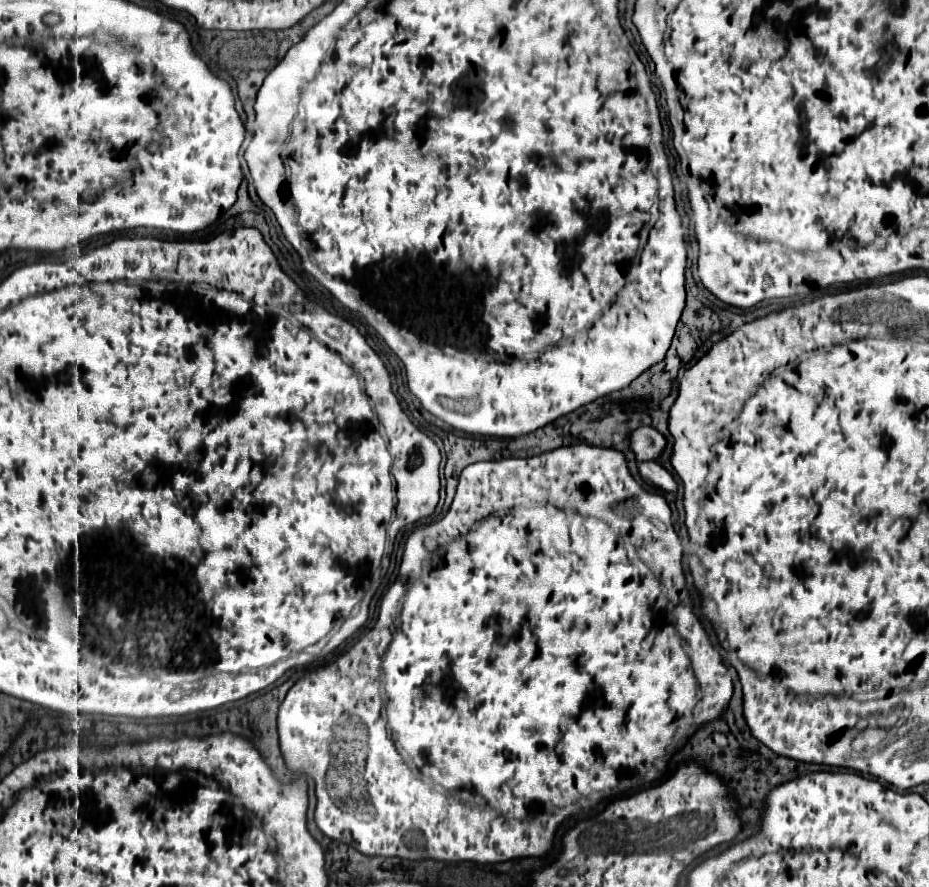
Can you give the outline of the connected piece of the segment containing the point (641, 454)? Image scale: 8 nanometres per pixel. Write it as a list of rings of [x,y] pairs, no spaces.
[[[637,428],[631,434],[631,450],[635,452],[637,462],[649,462],[661,456],[663,448],[665,448],[667,440],[661,432],[657,432],[655,428]]]

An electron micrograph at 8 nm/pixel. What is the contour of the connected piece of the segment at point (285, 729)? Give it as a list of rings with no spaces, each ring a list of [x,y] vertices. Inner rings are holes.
[[[575,444],[575,446],[561,446],[561,448],[557,448],[557,450],[551,450],[551,452],[543,452],[543,454],[539,454],[539,456],[531,456],[531,458],[505,458],[505,460],[499,460],[499,462],[475,462],[475,464],[471,464],[471,466],[467,466],[467,468],[465,468],[465,470],[463,470],[463,472],[461,472],[461,476],[459,476],[459,484],[457,484],[457,494],[455,494],[455,498],[453,498],[453,504],[451,504],[451,508],[449,508],[449,510],[447,510],[447,514],[445,514],[445,516],[443,516],[443,518],[441,518],[441,519],[440,519],[440,520],[437,520],[437,521],[432,521],[432,522],[430,522],[430,523],[427,523],[427,524],[423,524],[423,525],[419,525],[419,526],[417,526],[417,527],[416,527],[416,528],[415,528],[415,530],[416,530],[416,531],[415,531],[415,530],[414,530],[414,531],[413,531],[413,533],[412,533],[412,534],[411,534],[411,535],[410,535],[410,536],[409,536],[409,537],[408,537],[408,539],[407,539],[407,541],[406,541],[406,543],[405,543],[405,546],[404,546],[404,552],[403,552],[403,556],[402,556],[402,560],[401,560],[401,564],[400,564],[400,567],[399,567],[399,572],[398,572],[398,576],[397,576],[397,578],[396,578],[396,580],[395,580],[395,581],[394,581],[394,584],[393,584],[393,585],[392,585],[392,586],[391,586],[391,587],[390,587],[390,588],[389,588],[389,589],[388,589],[388,590],[387,590],[387,592],[386,592],[386,593],[385,593],[385,594],[384,594],[384,595],[383,595],[383,597],[382,597],[382,599],[381,599],[381,604],[380,604],[380,612],[379,612],[379,616],[378,616],[378,619],[377,619],[377,621],[376,621],[376,624],[375,624],[375,625],[374,625],[374,627],[373,627],[373,628],[371,628],[371,629],[370,629],[370,630],[368,630],[368,631],[367,631],[367,632],[366,632],[366,633],[365,633],[365,634],[364,634],[364,635],[363,635],[363,638],[361,638],[361,640],[359,640],[359,642],[357,642],[357,644],[355,644],[355,646],[351,646],[351,647],[350,647],[350,648],[348,648],[348,650],[347,650],[347,651],[344,651],[344,652],[343,652],[343,653],[342,653],[342,654],[341,654],[341,655],[340,655],[340,656],[339,656],[339,658],[337,658],[337,660],[335,660],[335,662],[331,662],[331,664],[327,664],[327,666],[323,666],[323,668],[317,668],[317,670],[313,670],[313,672],[309,672],[309,674],[305,674],[305,676],[303,676],[303,678],[301,678],[301,680],[297,680],[297,682],[295,682],[295,684],[293,684],[293,686],[291,686],[291,690],[289,690],[289,692],[287,692],[287,696],[285,696],[285,700],[283,700],[283,704],[281,704],[281,708],[279,708],[279,722],[277,722],[277,728],[279,728],[279,744],[281,744],[281,754],[283,754],[283,760],[285,760],[285,764],[287,764],[287,768],[289,768],[289,770],[291,770],[291,772],[295,772],[295,774],[305,774],[305,776],[309,776],[309,778],[313,778],[313,780],[315,780],[315,796],[317,796],[317,808],[315,808],[315,822],[317,822],[317,826],[319,826],[319,830],[321,830],[321,832],[323,832],[323,834],[325,834],[325,836],[327,836],[327,838],[331,838],[331,840],[337,840],[337,842],[343,842],[343,844],[347,844],[347,846],[353,846],[353,848],[355,848],[355,850],[359,850],[359,852],[361,852],[361,854],[365,854],[365,856],[385,856],[385,858],[393,858],[393,856],[397,856],[397,858],[407,858],[407,860],[425,860],[425,858],[431,858],[431,860],[439,860],[439,862],[463,862],[463,860],[467,860],[467,862],[477,862],[477,864],[495,864],[495,862],[507,862],[507,860],[515,860],[515,858],[543,858],[543,856],[547,856],[547,854],[549,854],[549,850],[551,850],[551,846],[553,846],[553,838],[555,838],[555,832],[557,832],[557,828],[558,828],[558,826],[559,826],[559,825],[560,825],[560,824],[562,824],[562,822],[563,822],[563,821],[558,821],[558,822],[557,822],[557,818],[553,818],[553,814],[557,814],[557,812],[565,812],[565,814],[568,814],[568,816],[574,816],[574,815],[577,815],[577,814],[578,814],[578,813],[579,813],[579,812],[581,812],[581,811],[586,811],[586,810],[589,810],[589,809],[591,809],[591,808],[593,808],[593,807],[595,807],[595,806],[596,806],[596,805],[597,805],[597,804],[598,804],[598,803],[599,803],[599,802],[600,802],[600,801],[601,801],[601,800],[602,800],[602,799],[603,799],[603,798],[608,798],[608,797],[609,797],[609,796],[610,796],[610,797],[609,797],[609,798],[612,798],[612,797],[614,797],[614,796],[619,796],[619,794],[625,794],[625,792],[629,792],[629,790],[637,790],[637,788],[641,788],[641,786],[645,786],[645,784],[649,784],[649,782],[653,782],[653,780],[657,780],[657,778],[661,778],[661,776],[663,776],[663,774],[665,774],[665,772],[667,772],[667,764],[669,764],[669,760],[671,760],[671,756],[673,756],[673,754],[675,754],[675,752],[679,752],[679,750],[681,750],[681,748],[683,748],[683,746],[685,746],[685,744],[687,744],[687,740],[689,740],[689,738],[691,738],[691,736],[693,736],[693,734],[695,734],[695,730],[699,730],[699,728],[701,728],[701,726],[705,726],[705,724],[709,724],[709,722],[713,722],[713,720],[717,720],[717,718],[721,718],[721,714],[723,714],[723,712],[725,712],[725,710],[727,710],[727,706],[729,706],[729,700],[731,700],[731,696],[733,696],[733,680],[731,680],[731,674],[729,674],[729,670],[727,670],[727,668],[725,668],[725,664],[723,664],[723,660],[721,660],[721,654],[719,654],[719,652],[717,652],[717,650],[715,650],[715,648],[713,648],[713,644],[711,644],[711,642],[709,642],[709,636],[707,636],[707,632],[705,632],[705,628],[703,628],[703,626],[701,626],[701,622],[699,622],[699,620],[697,620],[697,616],[695,616],[695,612],[693,612],[693,600],[691,600],[691,594],[689,594],[689,590],[687,590],[687,584],[685,584],[685,582],[687,582],[687,580],[685,580],[685,572],[683,572],[683,566],[681,566],[681,558],[683,558],[683,546],[681,546],[681,540],[679,540],[679,536],[677,536],[677,532],[675,532],[675,528],[673,528],[673,518],[671,518],[671,508],[669,508],[669,504],[667,504],[667,500],[665,500],[665,498],[663,498],[663,496],[659,496],[659,494],[651,494],[651,492],[647,492],[647,490],[645,490],[645,488],[643,488],[643,486],[641,486],[641,484],[637,484],[637,482],[635,482],[635,478],[633,478],[633,476],[631,476],[631,472],[629,472],[629,468],[627,468],[627,460],[625,460],[625,454],[623,454],[623,452],[619,452],[619,450],[613,450],[613,448],[599,448],[599,446],[591,446],[591,444]],[[433,786],[441,786],[441,788],[443,788],[443,790],[447,790],[447,792],[455,792],[455,790],[469,790],[469,792],[473,792],[473,796],[475,796],[475,798],[473,798],[473,800],[475,800],[475,802],[471,802],[471,804],[463,804],[463,802],[459,802],[459,800],[457,800],[457,798],[453,798],[453,796],[449,796],[449,794],[447,794],[447,792],[437,792],[437,790],[433,790]]]

